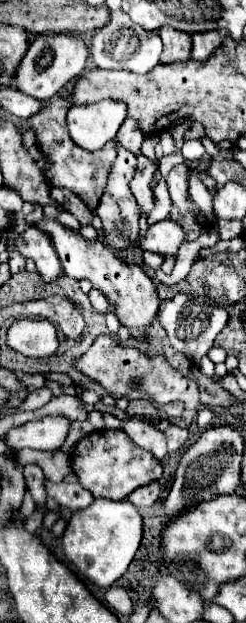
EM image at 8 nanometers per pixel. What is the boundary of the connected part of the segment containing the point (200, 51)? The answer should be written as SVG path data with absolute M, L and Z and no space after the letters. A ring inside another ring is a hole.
M203 31L193 33L193 57L195 61L205 61L225 39L225 31Z

